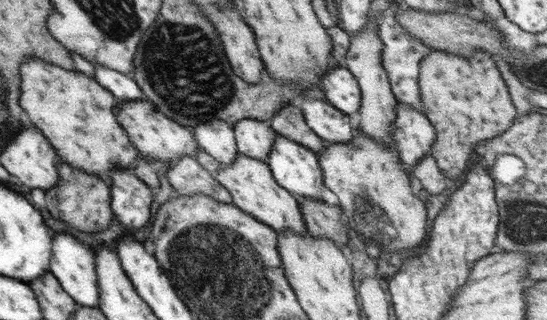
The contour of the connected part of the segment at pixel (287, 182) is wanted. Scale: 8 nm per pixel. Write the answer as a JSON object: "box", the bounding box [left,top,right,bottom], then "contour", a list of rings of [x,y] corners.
{"box":[266,132,324,201],"contour":[[[275,132],[266,164],[275,181],[291,195],[323,201],[324,175],[314,151]]]}

